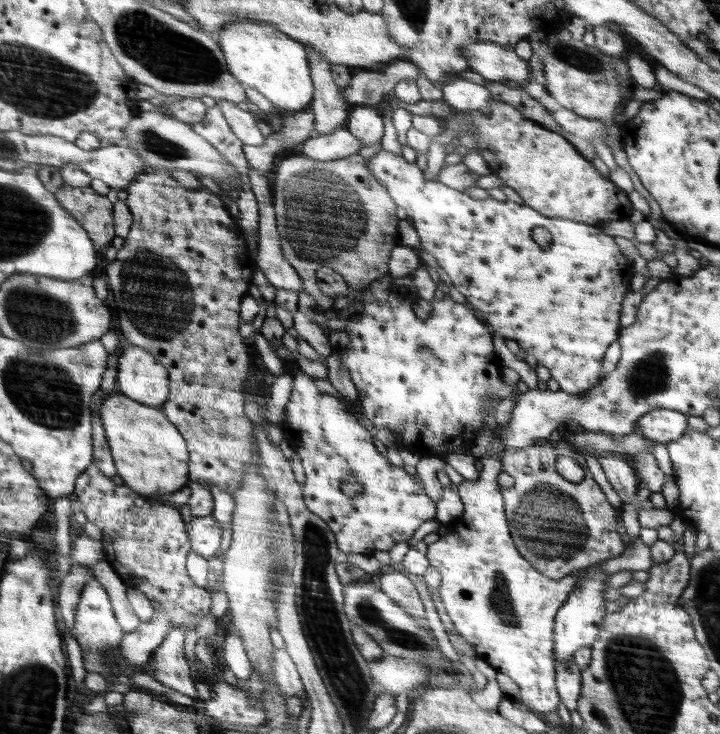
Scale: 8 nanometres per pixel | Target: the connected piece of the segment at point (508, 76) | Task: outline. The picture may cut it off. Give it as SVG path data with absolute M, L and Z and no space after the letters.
M474 42L461 47L461 56L467 69L478 73L486 80L514 80L520 86L531 77L529 65L514 51L492 42Z

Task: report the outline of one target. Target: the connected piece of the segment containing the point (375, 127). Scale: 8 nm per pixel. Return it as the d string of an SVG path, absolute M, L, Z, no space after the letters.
M353 106L347 116L345 127L362 141L362 146L374 146L382 140L382 116L371 106Z

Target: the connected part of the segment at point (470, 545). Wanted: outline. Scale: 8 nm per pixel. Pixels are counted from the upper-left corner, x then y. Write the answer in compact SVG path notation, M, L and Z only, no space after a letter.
M486 457L481 461L483 466L478 479L474 481L464 479L460 485L455 486L463 503L463 514L443 524L450 528L449 534L440 536L436 543L428 547L427 559L442 577L438 592L444 603L444 610L450 616L458 634L462 634L472 645L478 660L490 662L494 670L510 676L520 690L518 700L530 710L541 715L556 712L561 702L556 685L556 660L553 656L554 619L558 609L566 603L574 588L577 588L579 576L583 576L589 570L601 568L609 576L624 570L648 571L653 566L651 547L646 546L638 537L631 546L627 546L622 556L594 564L561 580L546 577L534 569L516 548L514 528L510 528L510 516L505 516L506 492L502 492L502 487L499 487L496 479L502 472L502 464L499 459L492 457Z

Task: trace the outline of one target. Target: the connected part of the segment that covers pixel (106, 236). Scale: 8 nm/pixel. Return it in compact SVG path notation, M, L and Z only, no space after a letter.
M91 186L74 188L62 187L54 192L58 203L70 212L78 223L86 229L93 239L93 244L102 252L110 252L114 248L114 240L118 240L114 232L114 202L107 195L99 195Z

